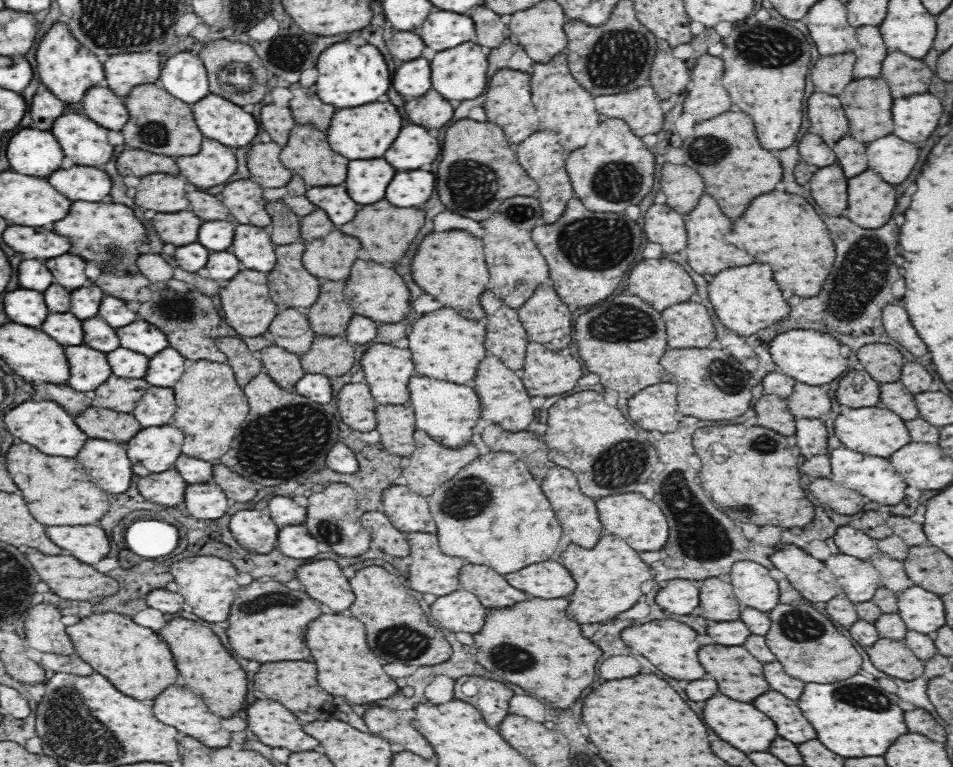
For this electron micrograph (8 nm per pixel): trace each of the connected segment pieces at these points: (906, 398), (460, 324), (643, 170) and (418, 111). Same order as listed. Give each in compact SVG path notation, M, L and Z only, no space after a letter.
M902 382L880 384L880 402L882 407L896 412L904 420L918 418L918 408L914 404L914 394L908 392Z
M438 308L434 312L424 314L420 320L414 322L412 332L408 334L416 372L420 376L442 378L456 384L466 384L474 380L478 364L486 356L484 334L486 328L480 322L466 320L452 308Z
M604 120L598 128L594 128L590 140L586 142L586 146L570 152L570 156L566 158L566 170L568 176L572 180L574 192L578 194L578 198L582 200L583 205L592 212L623 212L632 206L632 204L640 204L642 198L650 192L652 184L654 184L654 156L652 152L644 146L644 142L638 136L632 136L628 124L624 120Z
M434 90L406 104L406 114L414 124L424 128L442 128L450 122L454 108Z

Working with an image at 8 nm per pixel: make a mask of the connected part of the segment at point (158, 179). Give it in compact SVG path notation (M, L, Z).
M166 174L144 176L136 188L134 200L140 208L156 212L182 212L188 208L186 184Z

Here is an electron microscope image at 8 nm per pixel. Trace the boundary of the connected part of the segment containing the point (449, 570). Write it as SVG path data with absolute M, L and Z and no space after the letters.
M406 533L406 541L410 545L412 559L414 560L412 565L409 566L409 576L405 580L405 584L409 589L423 594L434 594L440 597L447 596L452 592L457 592L461 588L459 574L464 561L442 553L436 533Z

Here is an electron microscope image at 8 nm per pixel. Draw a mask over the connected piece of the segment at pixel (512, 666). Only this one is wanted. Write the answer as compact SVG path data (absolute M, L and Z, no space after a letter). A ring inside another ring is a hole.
M536 598L532 602L514 604L512 608L490 610L484 628L473 635L477 662L496 678L518 684L526 692L550 702L554 708L572 706L582 690L592 684L602 650L580 634L580 626L566 616L566 606L568 600L564 598ZM524 644L536 644L536 648L520 648Z

